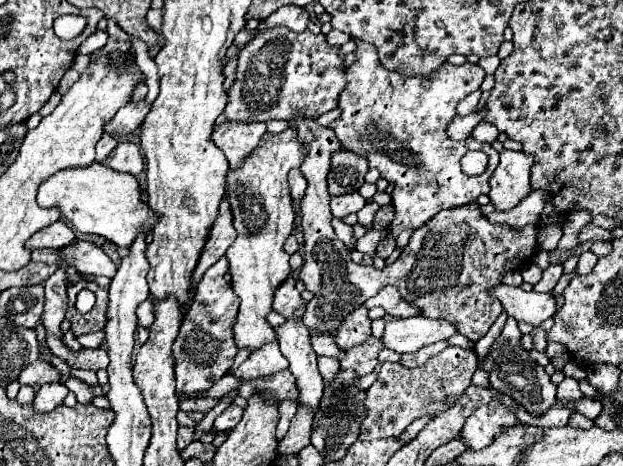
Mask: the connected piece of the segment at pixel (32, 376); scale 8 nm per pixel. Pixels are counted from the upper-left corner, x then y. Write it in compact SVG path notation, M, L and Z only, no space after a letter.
M39 359L37 363L31 363L29 367L25 367L25 371L21 371L19 383L21 383L21 385L61 383L61 373L59 373L53 365L49 365L49 363L45 363L45 361Z

